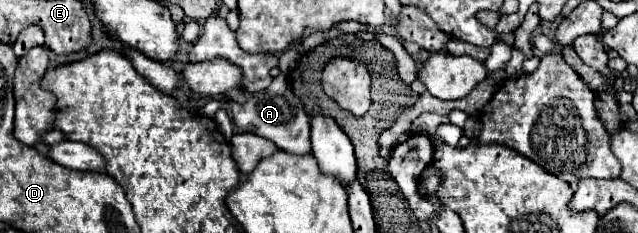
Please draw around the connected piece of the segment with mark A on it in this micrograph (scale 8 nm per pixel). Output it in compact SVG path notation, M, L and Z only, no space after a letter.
M282 73L266 89L250 95L246 103L232 105L232 119L242 131L260 135L286 153L310 153L310 117L304 113L300 99L292 93L286 75Z

